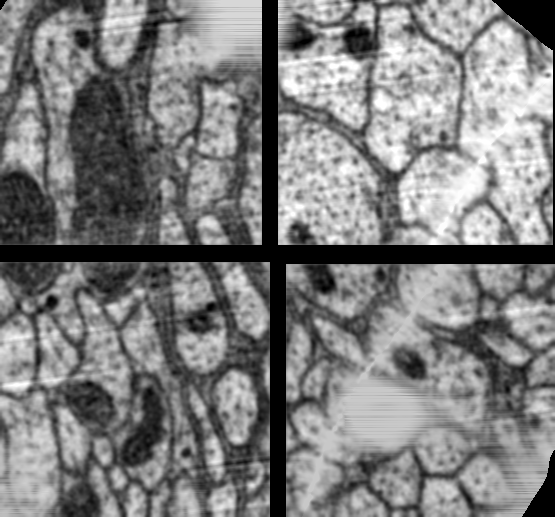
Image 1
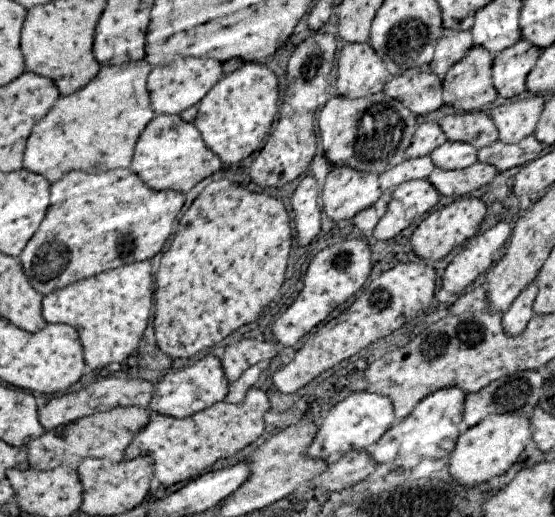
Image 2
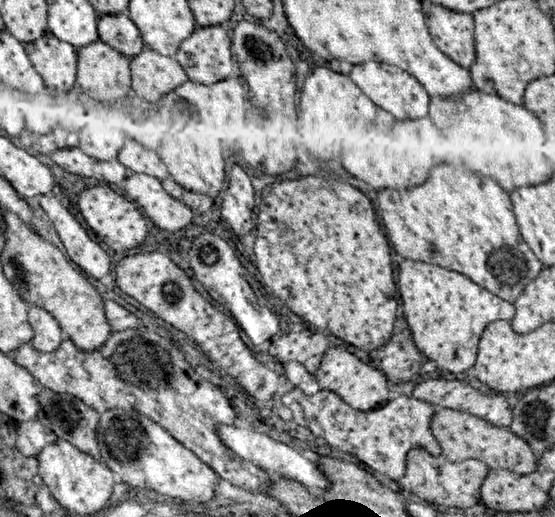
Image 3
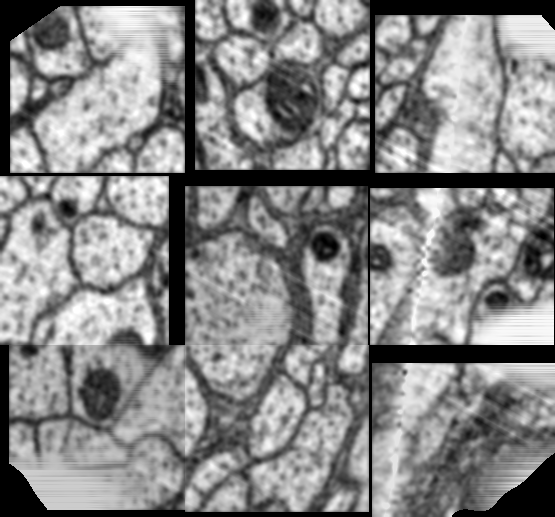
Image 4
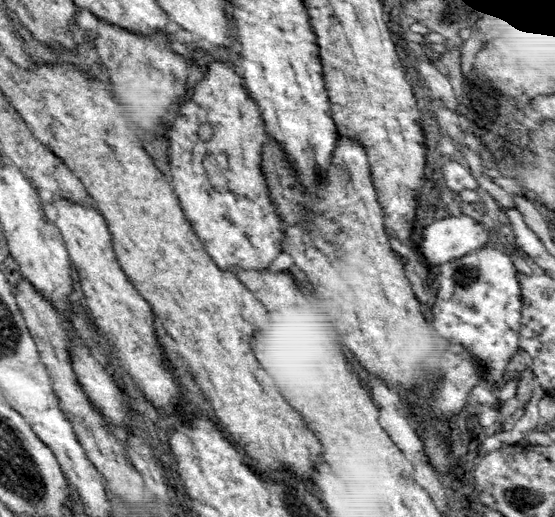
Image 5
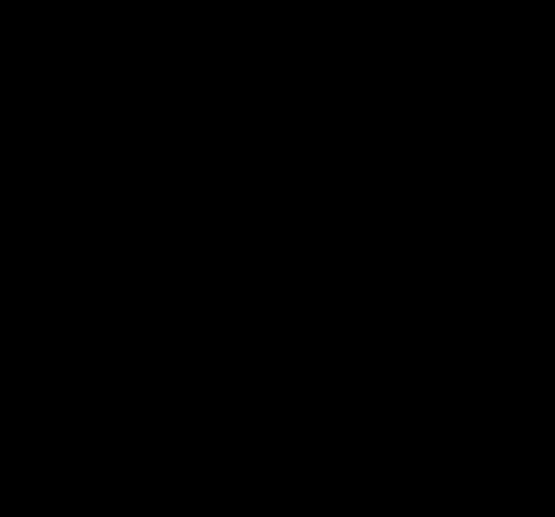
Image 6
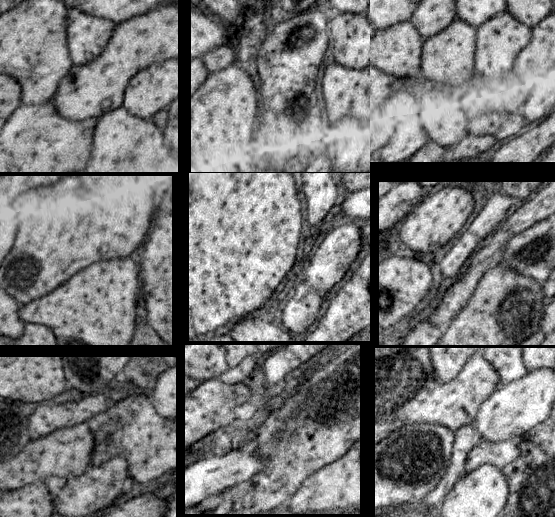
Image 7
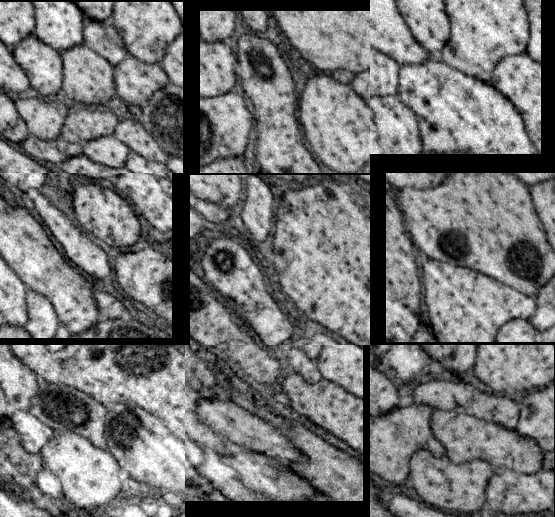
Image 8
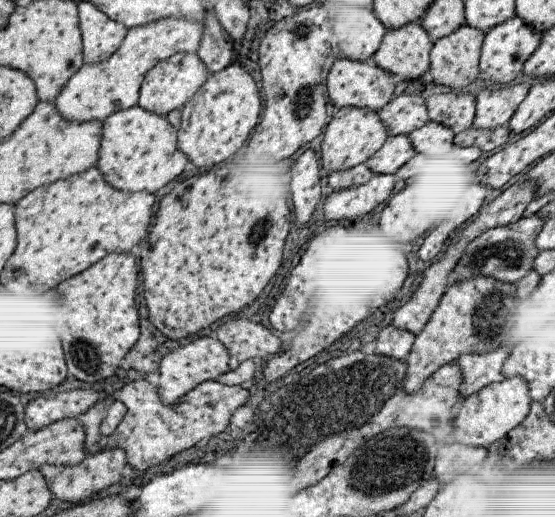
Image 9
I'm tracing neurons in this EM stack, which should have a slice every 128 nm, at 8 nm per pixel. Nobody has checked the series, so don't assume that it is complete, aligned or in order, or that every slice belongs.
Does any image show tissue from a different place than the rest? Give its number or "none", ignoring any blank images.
5

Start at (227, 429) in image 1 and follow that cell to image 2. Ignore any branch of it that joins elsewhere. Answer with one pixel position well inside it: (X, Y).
(446, 230)

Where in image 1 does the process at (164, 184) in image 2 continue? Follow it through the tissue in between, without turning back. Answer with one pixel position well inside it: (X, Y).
(442, 190)

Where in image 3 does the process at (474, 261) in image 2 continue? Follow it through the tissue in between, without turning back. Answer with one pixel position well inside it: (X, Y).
(84, 251)

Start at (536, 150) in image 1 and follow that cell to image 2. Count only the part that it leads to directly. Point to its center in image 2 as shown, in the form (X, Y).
(227, 19)

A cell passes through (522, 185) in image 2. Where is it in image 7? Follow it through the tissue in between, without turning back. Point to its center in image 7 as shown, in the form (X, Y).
(513, 157)

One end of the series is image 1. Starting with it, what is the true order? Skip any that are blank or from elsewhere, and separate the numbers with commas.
1, 9, 7, 3, 8, 4, 2

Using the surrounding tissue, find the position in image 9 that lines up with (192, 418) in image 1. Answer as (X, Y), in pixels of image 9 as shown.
(441, 238)

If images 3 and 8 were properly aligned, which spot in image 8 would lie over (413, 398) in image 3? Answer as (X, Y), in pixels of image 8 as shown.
(423, 400)

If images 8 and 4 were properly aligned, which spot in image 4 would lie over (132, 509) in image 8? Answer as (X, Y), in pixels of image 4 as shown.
(542, 391)

